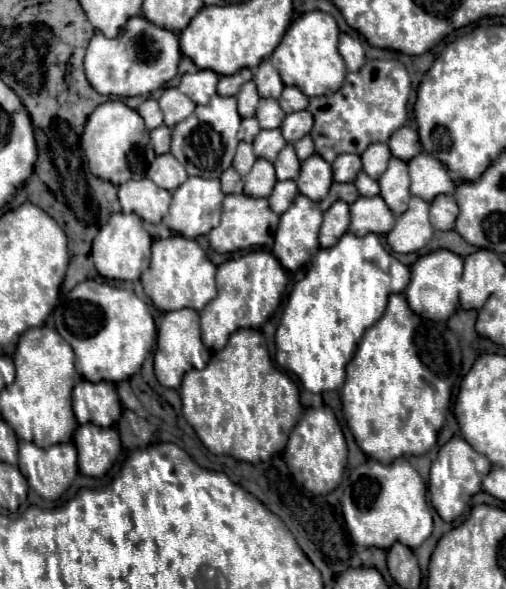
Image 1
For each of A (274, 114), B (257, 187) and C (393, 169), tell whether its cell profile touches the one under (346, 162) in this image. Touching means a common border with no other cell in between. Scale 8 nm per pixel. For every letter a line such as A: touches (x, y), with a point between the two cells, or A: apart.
A: apart
B: apart
C: apart

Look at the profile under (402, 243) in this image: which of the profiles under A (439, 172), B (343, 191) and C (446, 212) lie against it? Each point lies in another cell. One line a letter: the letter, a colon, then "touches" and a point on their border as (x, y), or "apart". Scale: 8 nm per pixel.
A: touches (420, 198)
B: apart
C: touches (429, 218)

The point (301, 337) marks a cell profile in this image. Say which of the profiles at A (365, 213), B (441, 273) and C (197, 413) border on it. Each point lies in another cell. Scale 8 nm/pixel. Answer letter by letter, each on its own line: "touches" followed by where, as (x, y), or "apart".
A: touches (364, 234)
B: touches (409, 280)
C: touches (280, 368)

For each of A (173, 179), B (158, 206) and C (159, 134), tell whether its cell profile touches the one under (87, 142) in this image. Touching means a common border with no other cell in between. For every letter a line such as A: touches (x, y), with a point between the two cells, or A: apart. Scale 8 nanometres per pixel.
A: touches (149, 165)
B: touches (131, 179)
C: touches (151, 143)

